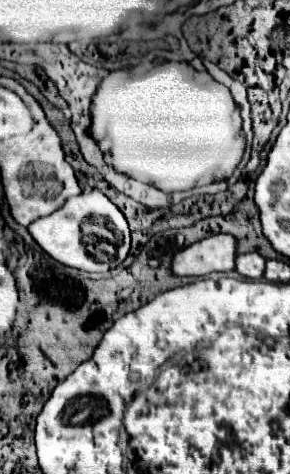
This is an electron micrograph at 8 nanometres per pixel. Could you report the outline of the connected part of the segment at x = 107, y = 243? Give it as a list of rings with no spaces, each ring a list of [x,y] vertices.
[[[100,190],[74,196],[64,202],[54,214],[38,218],[28,226],[32,238],[60,264],[84,272],[108,272],[120,264],[130,252],[130,228],[116,204],[112,204]]]

